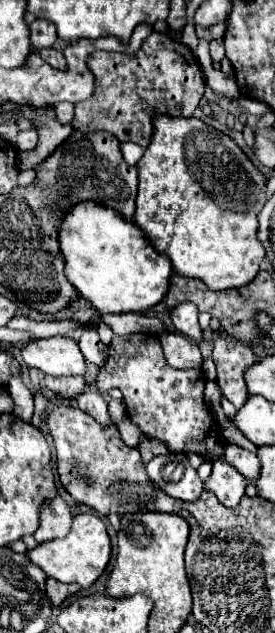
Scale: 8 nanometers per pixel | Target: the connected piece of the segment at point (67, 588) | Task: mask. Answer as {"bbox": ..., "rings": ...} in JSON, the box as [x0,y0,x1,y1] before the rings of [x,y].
{"bbox":[46,578,82,606],"rings":[[[46,578],[46,594],[48,594],[52,606],[60,606],[68,596],[72,596],[80,590],[82,590],[82,586],[78,586],[78,584],[62,584],[54,578]]]}

